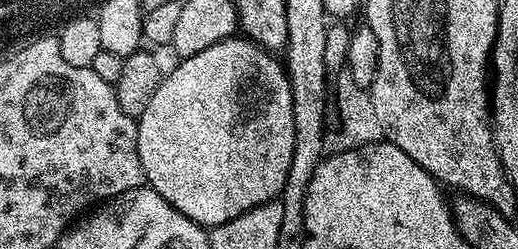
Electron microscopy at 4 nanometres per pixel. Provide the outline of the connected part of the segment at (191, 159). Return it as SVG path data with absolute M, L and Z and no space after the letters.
M233 38L223 40L210 50L202 50L202 54L185 56L179 61L180 65L172 73L161 79L154 98L150 98L150 106L139 116L136 125L138 134L138 158L144 167L144 179L170 206L174 206L186 218L194 223L211 230L219 224L230 222L238 218L238 214L246 214L263 204L273 203L286 186L286 174L290 174L290 158L294 158L294 102L292 101L292 87L288 81L285 65L275 60L271 51L252 43L247 38Z

